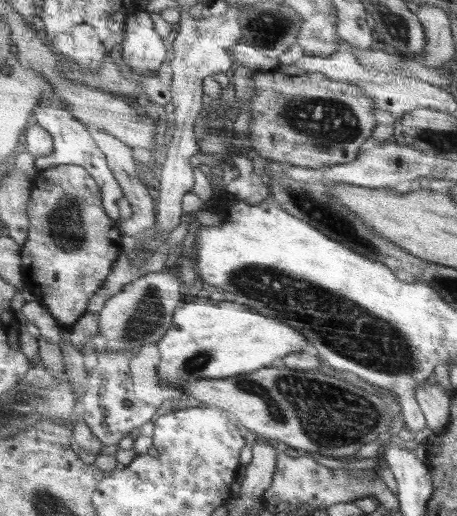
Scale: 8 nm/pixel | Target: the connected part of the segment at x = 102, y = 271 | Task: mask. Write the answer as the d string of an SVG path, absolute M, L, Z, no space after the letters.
M64 164L39 170L34 180L32 200L28 212L32 229L23 248L22 272L26 287L57 320L60 326L74 326L88 313L90 302L98 290L104 288L112 266L122 254L123 230L119 221L107 213L103 201L103 187L84 166Z

